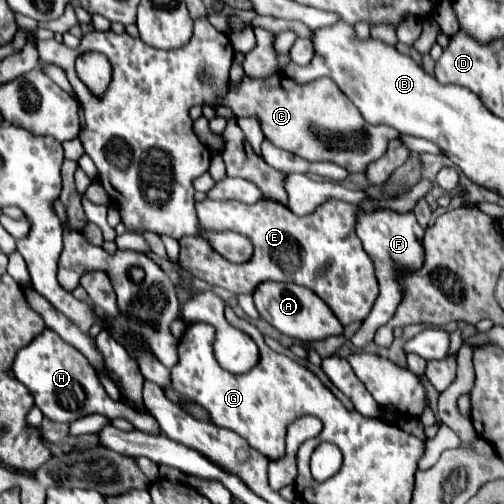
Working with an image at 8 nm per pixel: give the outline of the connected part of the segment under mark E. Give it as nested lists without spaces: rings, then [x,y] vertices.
[[[205,199],[195,205],[203,231],[237,231],[253,243],[253,257],[247,263],[229,263],[201,235],[181,237],[179,265],[193,277],[219,285],[235,295],[251,293],[261,281],[285,281],[313,289],[337,315],[343,325],[363,321],[379,293],[375,265],[355,235],[357,209],[345,201],[327,201],[309,215],[295,215],[285,205],[259,199],[253,205],[243,201]]]

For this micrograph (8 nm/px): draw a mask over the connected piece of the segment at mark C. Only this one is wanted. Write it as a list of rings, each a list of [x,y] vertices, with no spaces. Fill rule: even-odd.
[[[277,73],[275,77],[271,77],[271,79],[277,79],[275,83],[269,83],[269,79],[265,79],[267,83],[265,85],[257,85],[255,89],[251,89],[251,79],[249,77],[243,77],[243,81],[239,83],[239,87],[229,87],[229,93],[219,101],[219,105],[227,105],[237,117],[257,117],[259,121],[261,121],[261,129],[263,129],[263,133],[265,133],[265,137],[275,145],[275,147],[281,147],[281,149],[285,149],[285,151],[289,151],[289,153],[295,153],[295,155],[299,155],[299,157],[303,157],[303,159],[307,159],[307,161],[333,161],[333,163],[337,163],[337,165],[341,165],[341,167],[345,167],[349,173],[353,173],[353,171],[357,171],[357,173],[363,173],[365,171],[365,167],[367,167],[367,163],[369,161],[377,161],[383,153],[385,153],[385,149],[387,149],[387,141],[391,141],[391,139],[395,139],[399,133],[395,131],[395,129],[389,129],[389,127],[385,127],[385,125],[369,125],[363,117],[361,117],[361,113],[359,113],[359,109],[345,97],[345,93],[341,93],[341,89],[337,89],[337,85],[333,85],[333,81],[329,79],[329,77],[321,77],[321,79],[317,79],[317,83],[305,83],[305,85],[299,85],[299,83],[291,83],[287,77],[283,77],[281,73]]]

